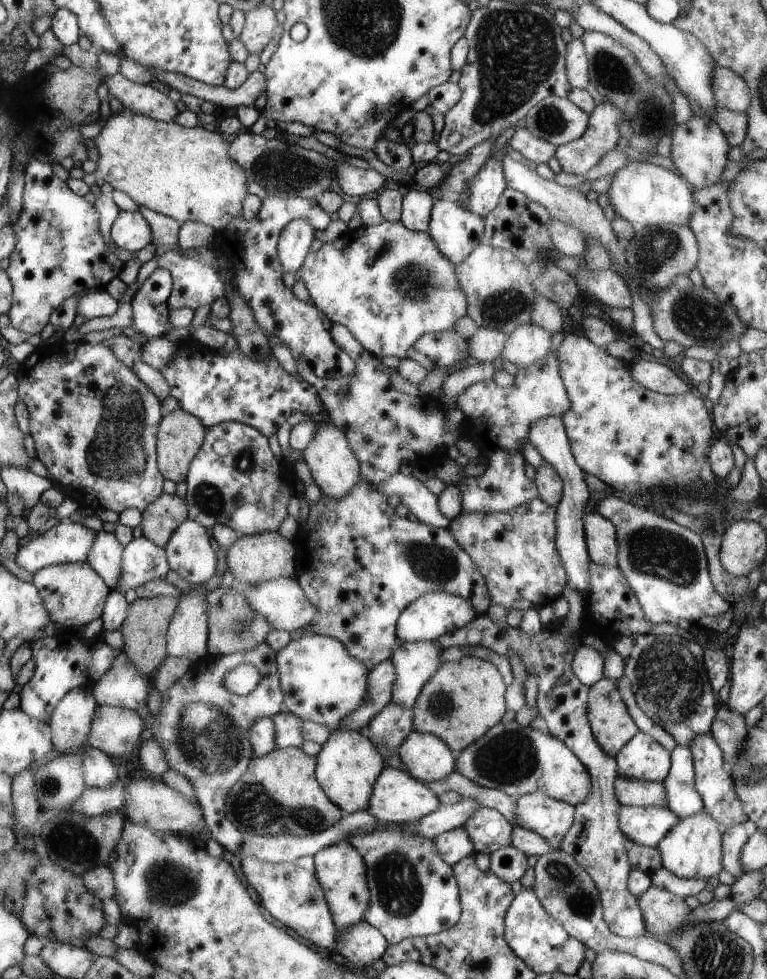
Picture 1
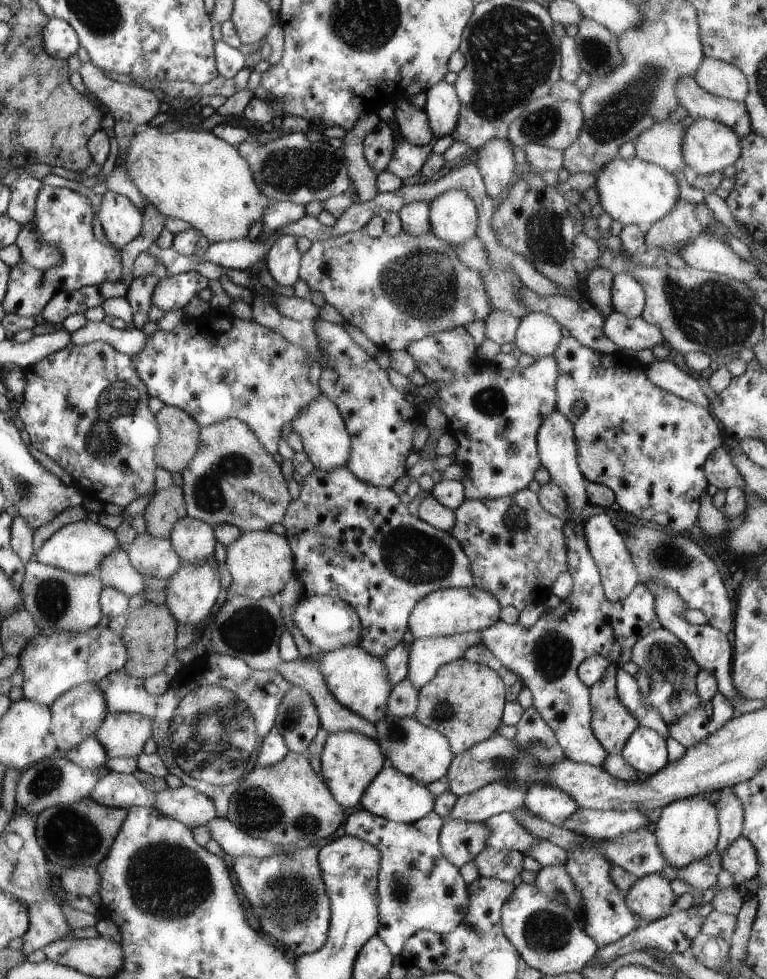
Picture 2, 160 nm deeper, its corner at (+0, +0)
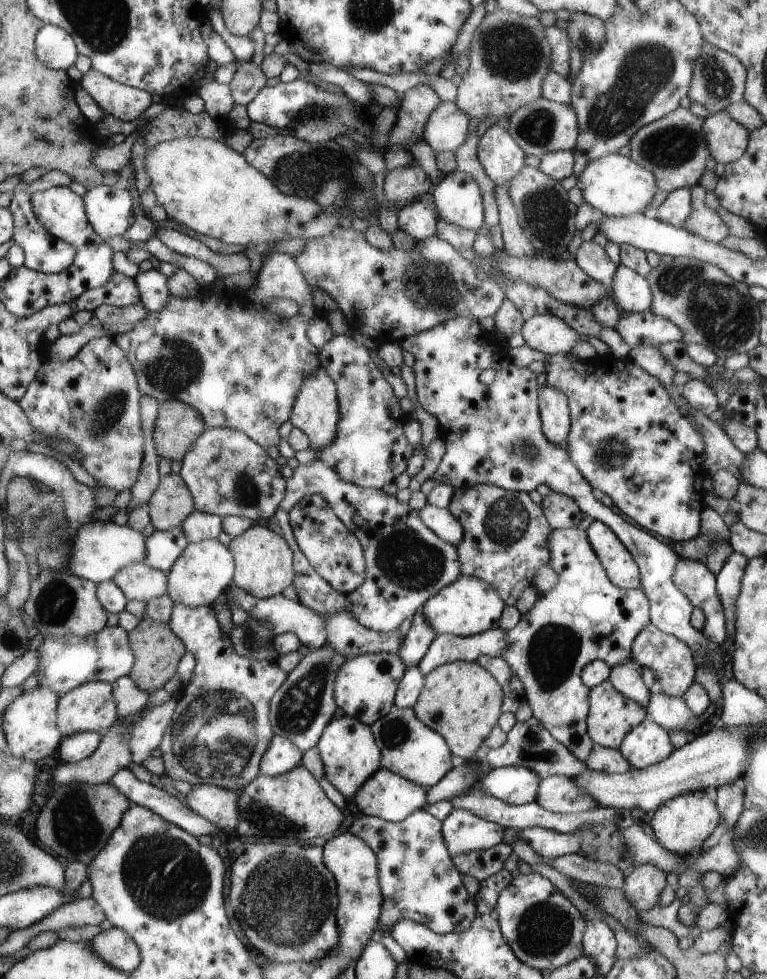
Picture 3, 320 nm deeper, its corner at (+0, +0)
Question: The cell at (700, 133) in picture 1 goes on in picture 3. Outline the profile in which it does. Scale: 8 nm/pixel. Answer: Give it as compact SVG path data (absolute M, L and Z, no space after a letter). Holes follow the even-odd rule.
M718 111L708 115L703 120L702 132L705 134L705 141L710 154L717 163L721 162L727 165L738 160L746 152L746 147L749 143L749 130L738 124L726 111Z

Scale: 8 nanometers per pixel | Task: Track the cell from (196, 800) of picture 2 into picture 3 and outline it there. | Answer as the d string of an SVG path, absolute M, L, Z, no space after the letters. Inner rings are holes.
M199 785L187 796L187 807L215 824L226 836L234 835L240 820L240 793L218 785Z

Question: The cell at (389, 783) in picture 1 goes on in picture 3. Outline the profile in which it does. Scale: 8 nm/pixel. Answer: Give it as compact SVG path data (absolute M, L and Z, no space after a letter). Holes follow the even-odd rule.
M380 767L370 779L364 782L363 786L358 789L358 792L353 796L354 804L363 815L369 817L378 817L385 821L404 820L409 814L420 810L428 805L427 788L414 784L384 767Z

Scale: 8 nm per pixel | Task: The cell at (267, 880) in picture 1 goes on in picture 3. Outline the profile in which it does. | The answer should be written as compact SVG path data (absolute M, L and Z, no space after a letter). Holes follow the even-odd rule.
M280 840L266 843L245 843L244 851L230 864L228 904L246 936L247 947L277 963L293 963L324 958L338 944L340 929L335 915L339 898L337 884L323 861L323 848L299 842L285 844Z

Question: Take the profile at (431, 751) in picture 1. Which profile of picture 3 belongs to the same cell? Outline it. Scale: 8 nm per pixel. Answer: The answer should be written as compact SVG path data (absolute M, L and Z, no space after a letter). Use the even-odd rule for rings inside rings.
M394 705L386 716L381 716L369 727L381 750L381 766L386 770L427 789L438 784L452 770L450 758L453 754L448 743L435 730L420 722L413 708Z

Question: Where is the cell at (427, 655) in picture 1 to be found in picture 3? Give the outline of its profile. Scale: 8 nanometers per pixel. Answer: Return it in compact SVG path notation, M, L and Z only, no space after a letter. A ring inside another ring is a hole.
M500 627L469 637L437 634L417 667L424 674L428 674L446 663L474 662L480 655L502 657L507 648L506 631Z

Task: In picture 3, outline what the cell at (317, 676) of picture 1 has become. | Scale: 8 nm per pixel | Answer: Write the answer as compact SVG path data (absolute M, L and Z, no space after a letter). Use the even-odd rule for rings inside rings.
M398 653L365 654L348 657L338 669L333 695L337 708L349 717L370 726L381 716L386 716L395 705L395 696L400 679L407 666Z

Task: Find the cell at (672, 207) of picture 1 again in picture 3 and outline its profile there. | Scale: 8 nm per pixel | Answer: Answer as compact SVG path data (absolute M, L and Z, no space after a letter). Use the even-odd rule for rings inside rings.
M612 153L591 160L584 170L577 176L577 186L582 191L584 202L588 202L595 208L597 215L611 217L627 217L631 214L642 213L651 200L655 197L657 190L656 177L649 170L637 165L630 157L620 153Z

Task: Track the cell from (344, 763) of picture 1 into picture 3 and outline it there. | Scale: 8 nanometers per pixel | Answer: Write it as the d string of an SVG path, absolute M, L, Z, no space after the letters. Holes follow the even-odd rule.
M346 714L328 721L316 748L323 762L324 776L346 800L353 798L364 782L381 767L381 750L372 729Z

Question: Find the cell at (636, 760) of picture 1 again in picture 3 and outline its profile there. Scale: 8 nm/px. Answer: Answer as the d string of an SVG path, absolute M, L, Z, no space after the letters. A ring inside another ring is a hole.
M644 719L624 736L619 749L631 768L642 770L668 758L676 746L668 730Z

